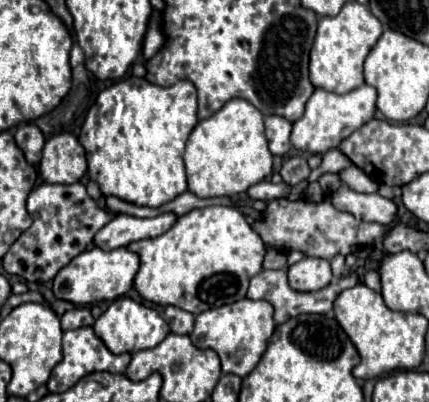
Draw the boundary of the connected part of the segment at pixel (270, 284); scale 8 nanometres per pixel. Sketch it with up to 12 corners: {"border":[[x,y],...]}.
{"border":[[263,270],[247,298],[271,302],[275,322],[325,314],[357,276],[343,276],[317,292],[297,292],[285,270]]}

